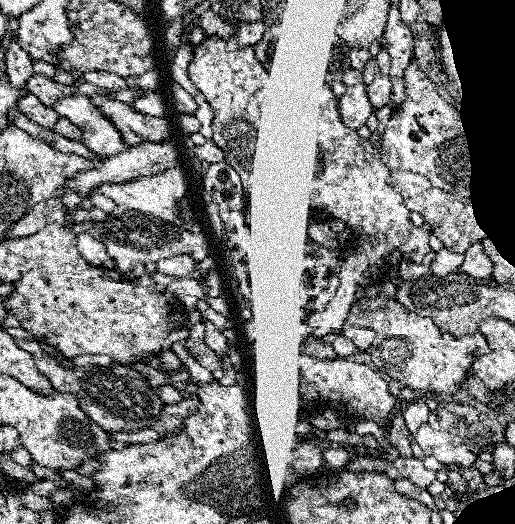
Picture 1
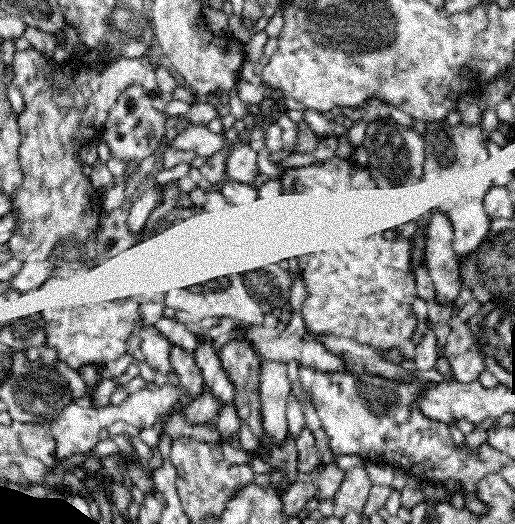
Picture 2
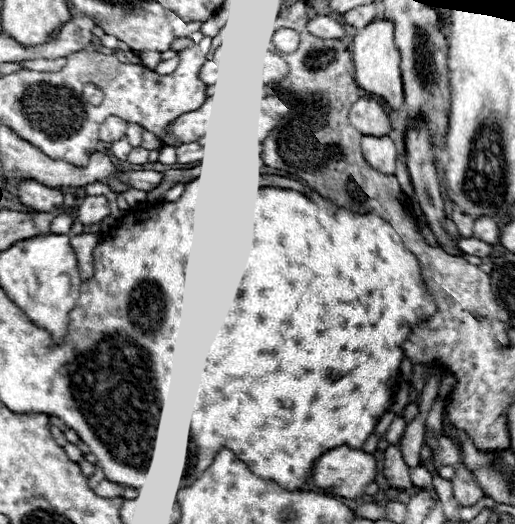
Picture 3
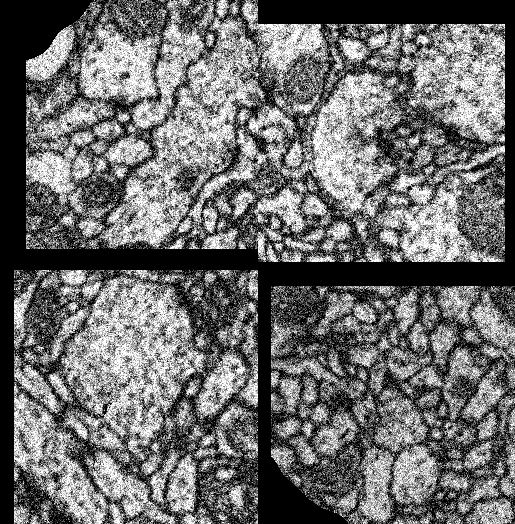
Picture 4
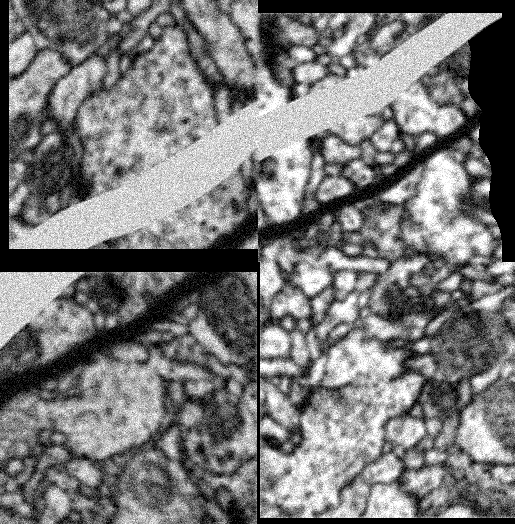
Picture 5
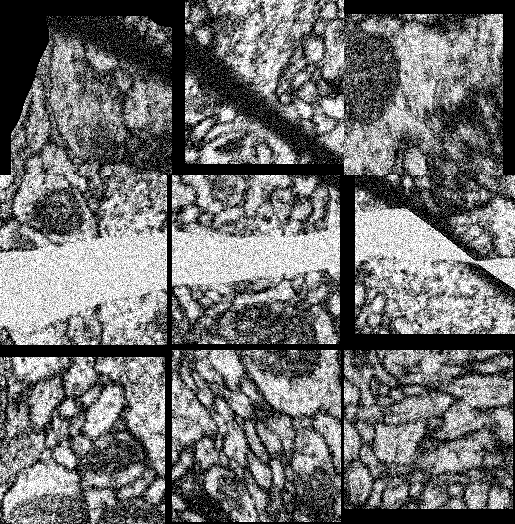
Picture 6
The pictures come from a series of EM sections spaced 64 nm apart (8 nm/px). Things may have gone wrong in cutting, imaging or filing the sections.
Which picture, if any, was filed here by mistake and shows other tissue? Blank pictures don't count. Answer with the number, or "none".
3

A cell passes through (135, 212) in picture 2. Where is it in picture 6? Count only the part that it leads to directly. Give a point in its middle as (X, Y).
(225, 361)

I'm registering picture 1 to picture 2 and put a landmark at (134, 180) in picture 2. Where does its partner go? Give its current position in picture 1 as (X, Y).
(235, 238)

